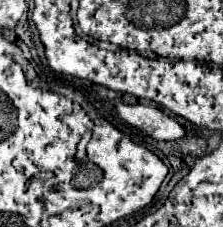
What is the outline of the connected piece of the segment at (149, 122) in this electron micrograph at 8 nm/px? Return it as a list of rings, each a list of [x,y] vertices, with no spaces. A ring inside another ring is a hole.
[[[117,104],[117,114],[155,140],[179,140],[185,128],[153,104]]]

